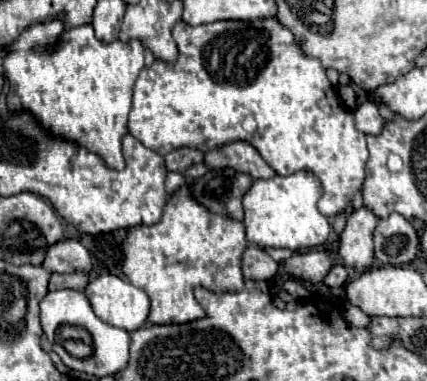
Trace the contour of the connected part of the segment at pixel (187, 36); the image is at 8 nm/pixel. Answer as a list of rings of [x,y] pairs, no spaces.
[[[276,18],[258,22],[224,20],[200,26],[178,22],[172,34],[178,44],[178,60],[164,62],[156,58],[150,68],[140,72],[134,86],[128,132],[160,156],[184,146],[208,152],[244,140],[252,144],[280,176],[296,174],[296,170],[312,172],[322,184],[318,210],[324,216],[342,212],[366,178],[368,148],[366,136],[354,128],[352,110],[340,104],[320,60],[308,58],[294,40],[294,34]]]

